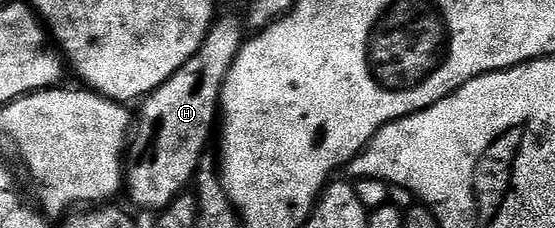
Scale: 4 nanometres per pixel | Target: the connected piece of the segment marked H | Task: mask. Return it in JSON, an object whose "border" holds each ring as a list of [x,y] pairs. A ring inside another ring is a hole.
{"border":[[[218,17],[205,37],[205,43],[183,64],[181,70],[176,70],[169,79],[157,90],[153,90],[140,103],[141,111],[135,114],[135,125],[127,142],[127,153],[123,159],[125,167],[124,193],[137,206],[145,210],[161,212],[168,208],[181,194],[186,193],[185,186],[197,177],[197,168],[206,153],[205,145],[209,142],[209,129],[214,129],[219,118],[221,105],[221,89],[227,80],[227,72],[231,64],[235,64],[242,42],[246,41],[247,30],[237,18]]]}

